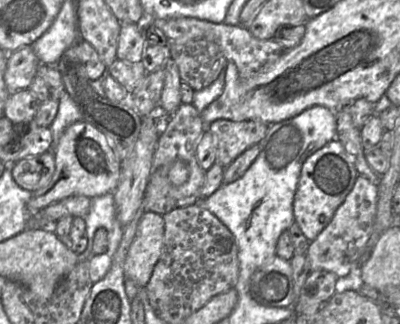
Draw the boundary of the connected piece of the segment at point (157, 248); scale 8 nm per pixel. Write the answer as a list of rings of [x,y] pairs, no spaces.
[[[144,211],[124,264],[124,275],[138,287],[146,287],[158,262],[164,241],[162,215]]]

